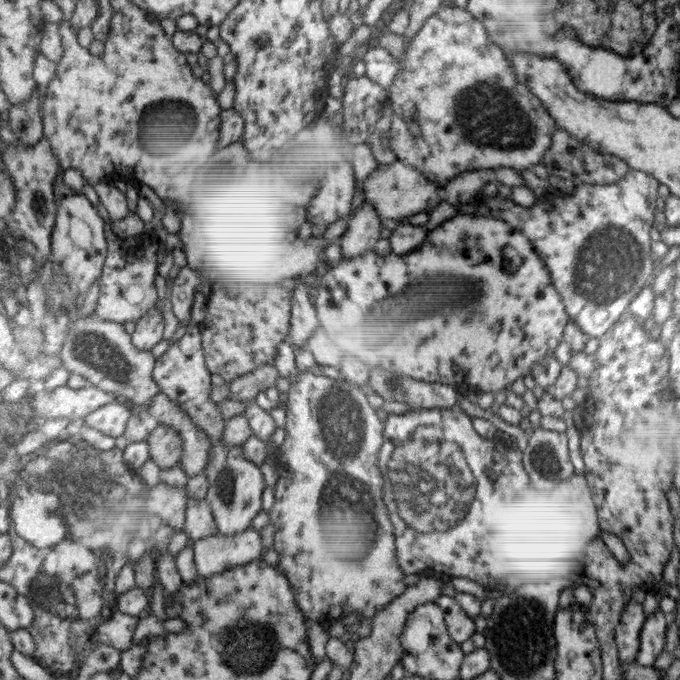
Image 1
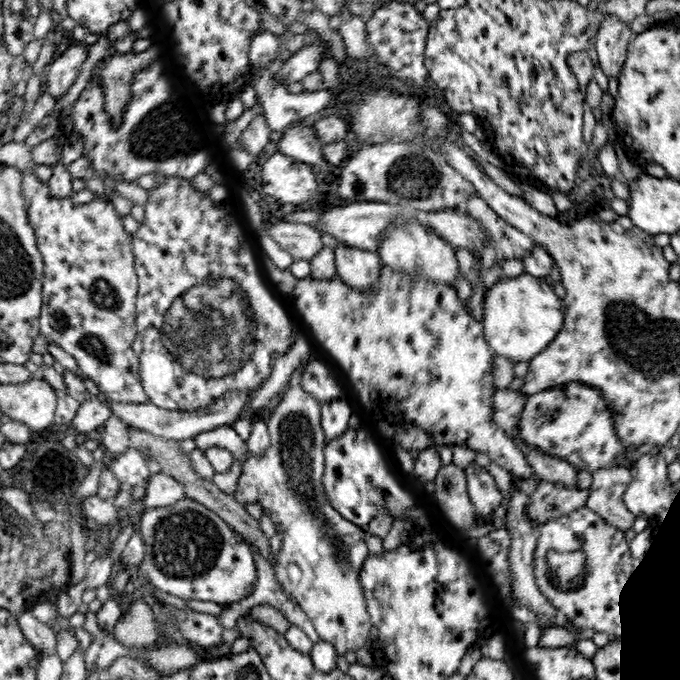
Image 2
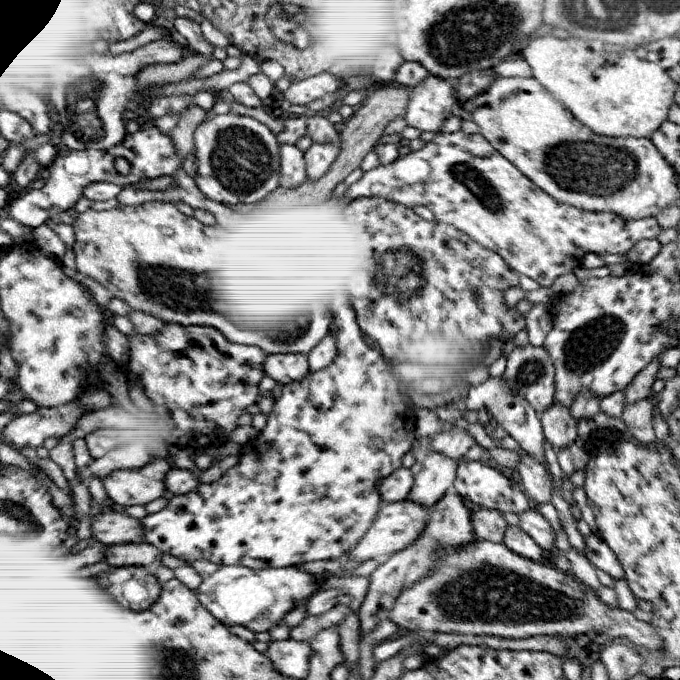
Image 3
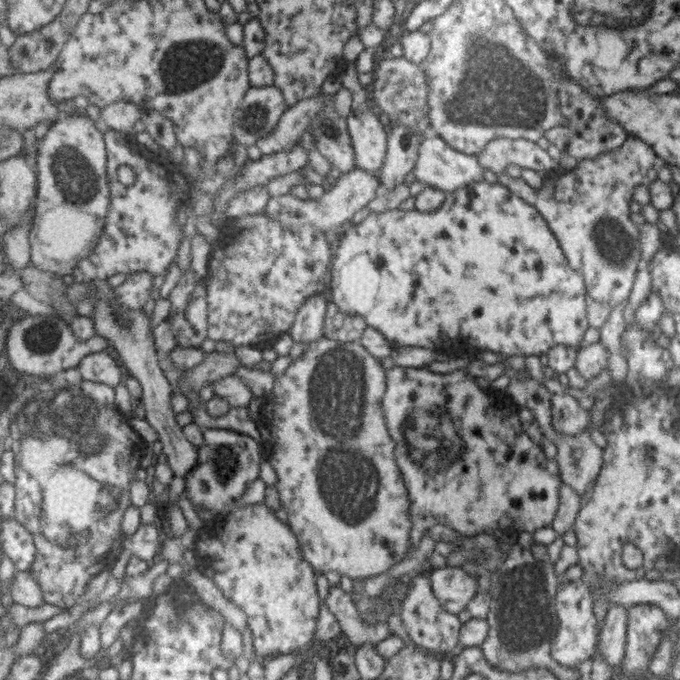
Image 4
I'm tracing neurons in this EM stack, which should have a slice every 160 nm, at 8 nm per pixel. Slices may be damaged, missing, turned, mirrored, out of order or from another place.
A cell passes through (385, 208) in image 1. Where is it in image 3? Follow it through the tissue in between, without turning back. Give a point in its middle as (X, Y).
(397, 525)

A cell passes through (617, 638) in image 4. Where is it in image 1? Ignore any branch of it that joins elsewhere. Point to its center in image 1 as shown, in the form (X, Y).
(626, 635)

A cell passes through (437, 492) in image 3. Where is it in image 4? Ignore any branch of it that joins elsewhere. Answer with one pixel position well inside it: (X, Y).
(354, 191)

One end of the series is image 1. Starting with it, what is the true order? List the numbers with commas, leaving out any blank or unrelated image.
1, 4, 3, 2

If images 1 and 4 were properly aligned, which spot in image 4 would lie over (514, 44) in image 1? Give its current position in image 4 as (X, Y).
(531, 25)

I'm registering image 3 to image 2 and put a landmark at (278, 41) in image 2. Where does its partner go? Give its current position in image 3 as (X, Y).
(624, 576)

